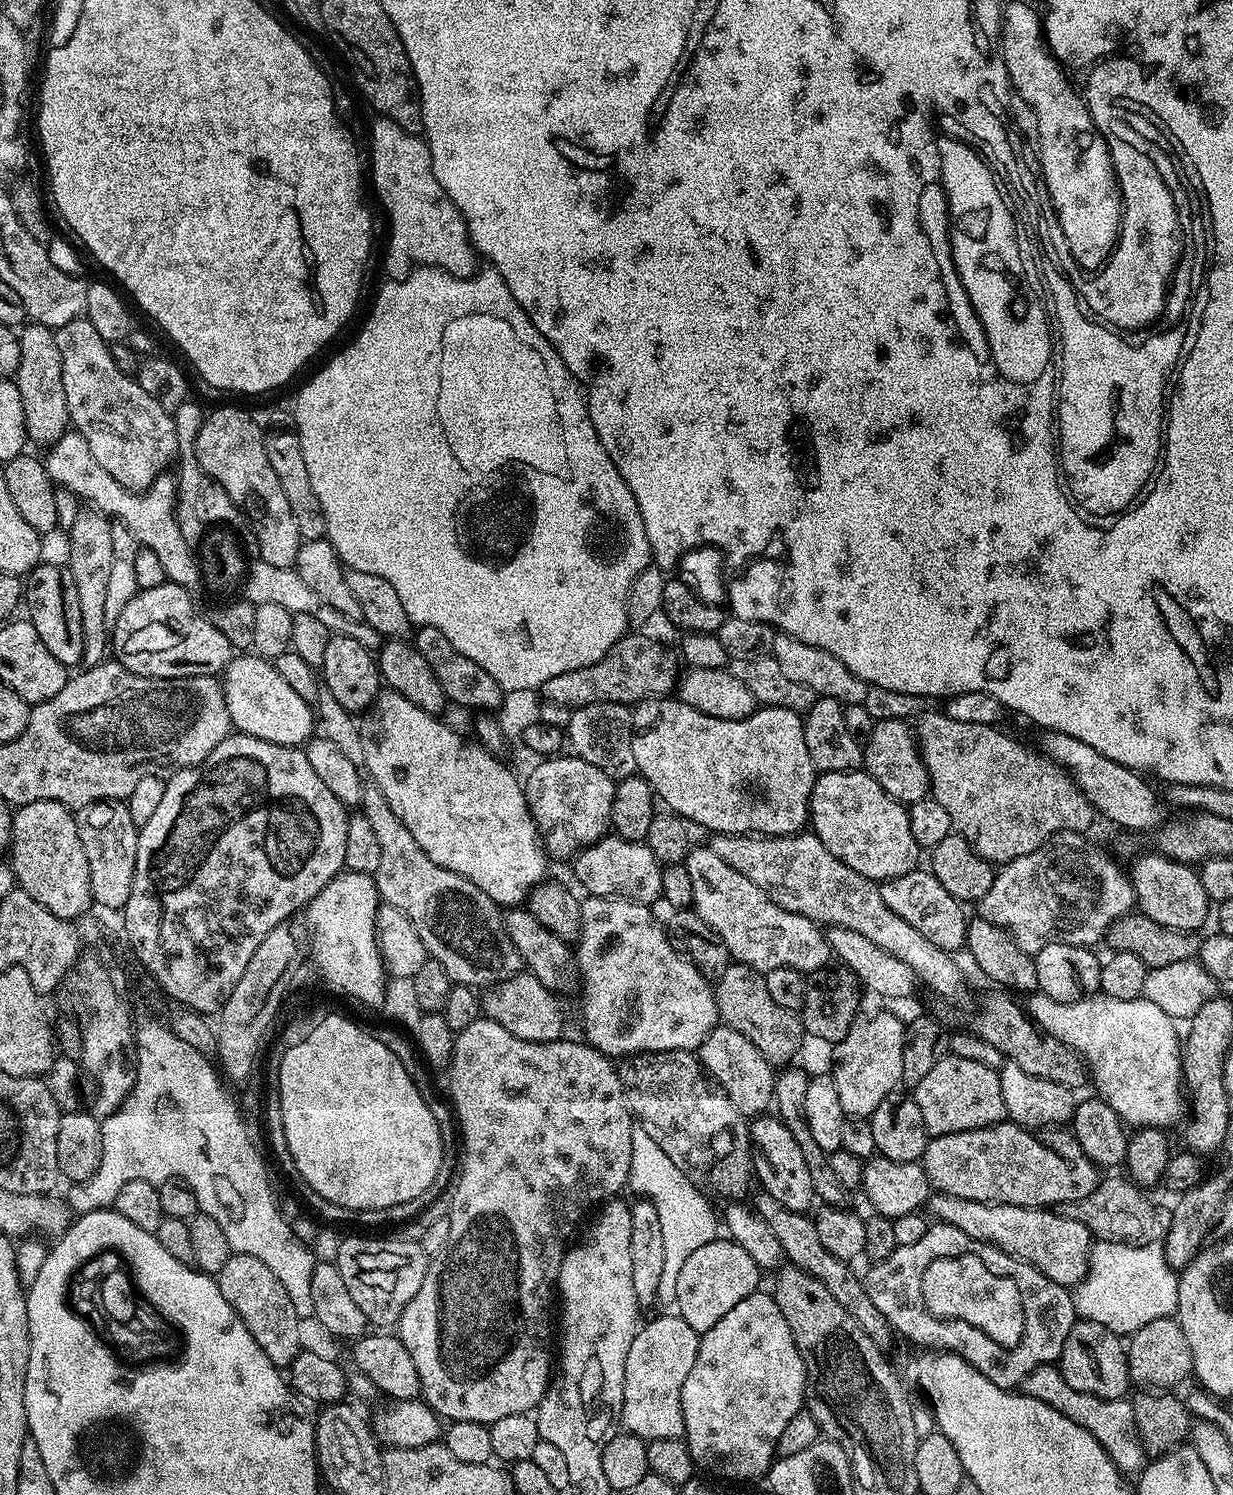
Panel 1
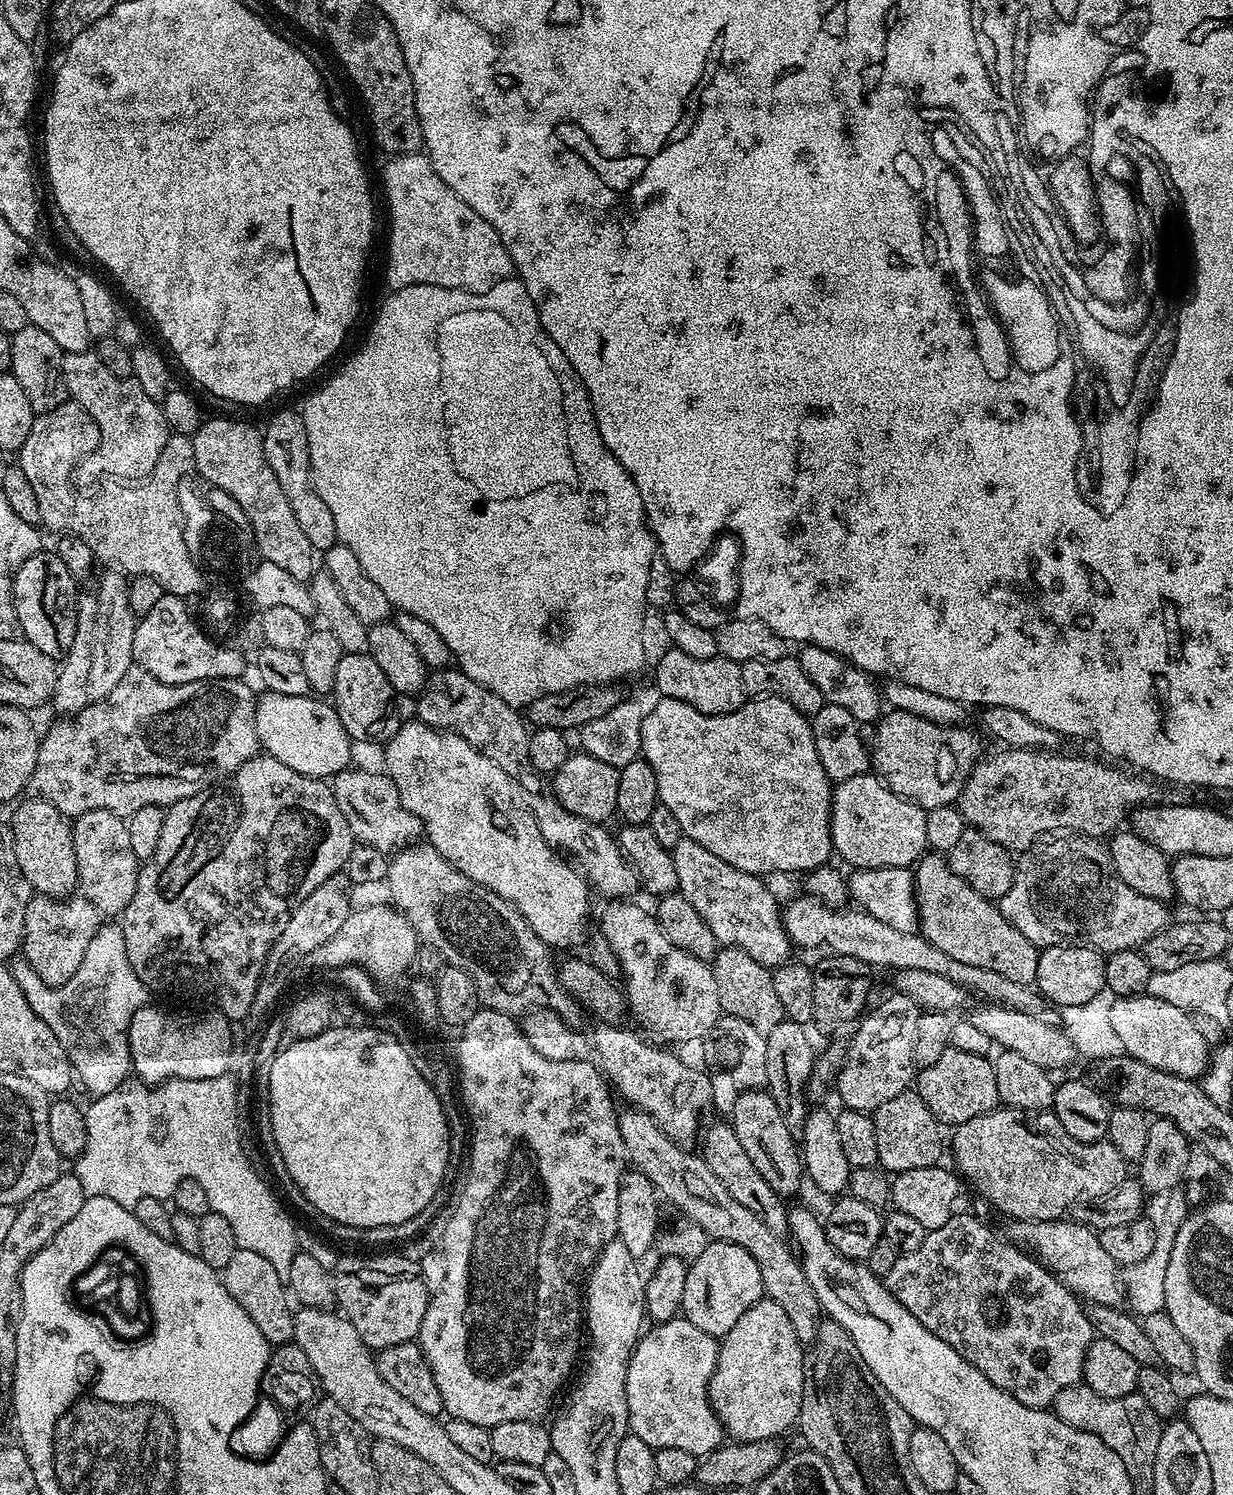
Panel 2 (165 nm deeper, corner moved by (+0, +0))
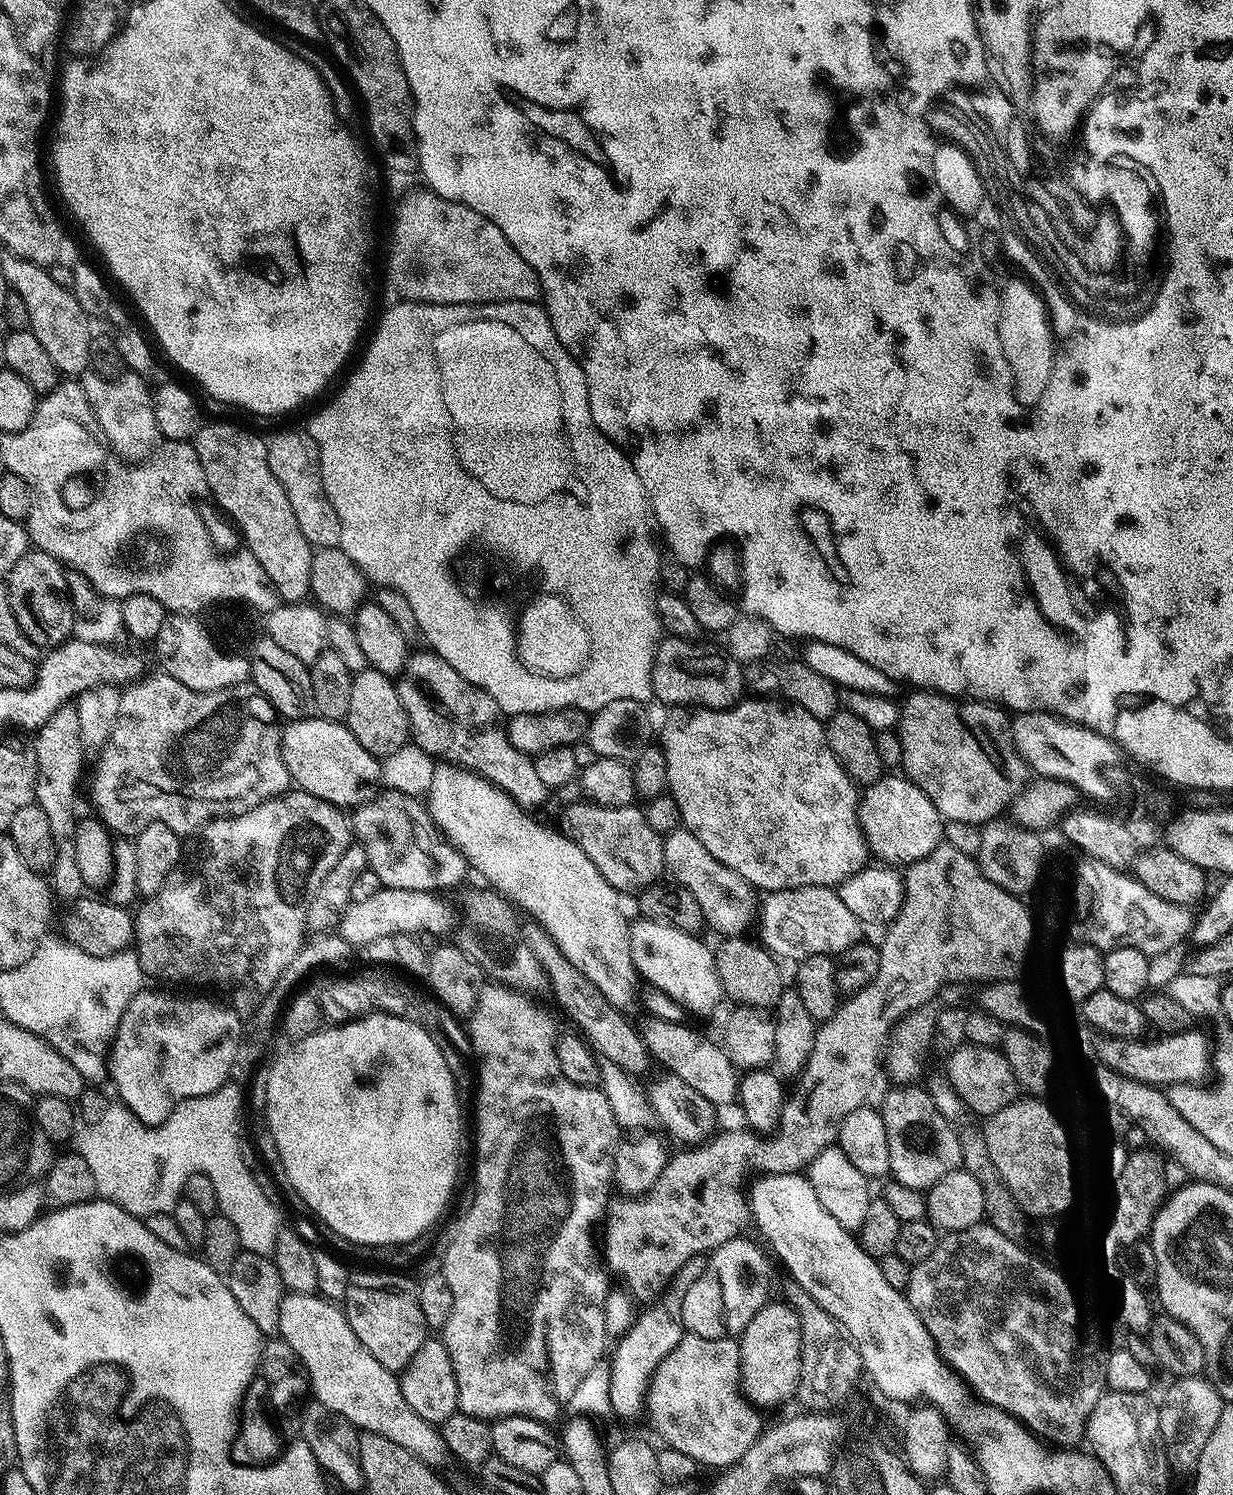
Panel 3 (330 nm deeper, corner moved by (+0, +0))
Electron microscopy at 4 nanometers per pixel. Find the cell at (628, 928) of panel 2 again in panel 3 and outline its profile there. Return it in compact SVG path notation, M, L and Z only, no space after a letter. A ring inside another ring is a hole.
M643 918L637 919L636 921L629 927L628 933L630 934L630 958L634 962L634 966L636 967L636 975L639 977L644 984L653 984L658 990L666 990L666 994L670 994L670 998L674 998L674 1002L678 1002L679 1004L684 1005L685 1009L689 1013L692 1012L712 1012L716 1008L716 1003L719 1000L722 1000L724 996L724 987L720 984L720 979L718 978L718 970L716 969L716 958L711 947L707 948L706 945L703 944L702 941L699 940L699 935L684 932L681 928L675 928L674 926L670 926L669 924L663 924L662 922L658 922L657 920L645 920Z

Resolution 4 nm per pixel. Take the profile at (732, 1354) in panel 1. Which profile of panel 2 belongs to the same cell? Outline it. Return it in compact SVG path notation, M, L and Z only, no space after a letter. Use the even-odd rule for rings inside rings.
M762 1298L719 1341L720 1353L714 1374L708 1383L708 1401L725 1433L733 1441L775 1440L783 1437L788 1427L795 1425L800 1418L802 1394L804 1393L804 1373L806 1371L806 1352L800 1339L790 1326L790 1318L773 1300Z

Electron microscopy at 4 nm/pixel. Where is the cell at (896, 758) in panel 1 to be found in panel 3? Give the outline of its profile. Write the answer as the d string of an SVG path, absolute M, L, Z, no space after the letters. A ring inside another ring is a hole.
M927 690L909 691L909 696L900 704L898 735L902 756L899 767L903 775L914 781L918 790L934 802L945 821L970 822L981 826L997 819L1000 812L1028 787L1030 769L1022 754L1012 741L1012 721L1003 707L993 706L971 698L944 696L941 692Z

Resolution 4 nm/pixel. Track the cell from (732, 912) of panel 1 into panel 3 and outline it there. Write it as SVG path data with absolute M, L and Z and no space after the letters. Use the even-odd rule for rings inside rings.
M682 826L667 833L663 842L667 875L675 883L690 890L690 894L694 894L694 899L698 901L698 910L702 910L704 915L704 924L716 932L721 932L719 935L724 938L747 933L748 922L754 918L752 885L734 874L734 870L722 866L722 862L718 862L718 858L714 858L714 854L710 854L710 850L706 850L706 846L702 846L702 842L698 842L698 838L694 838L694 834L690 834L690 830Z

